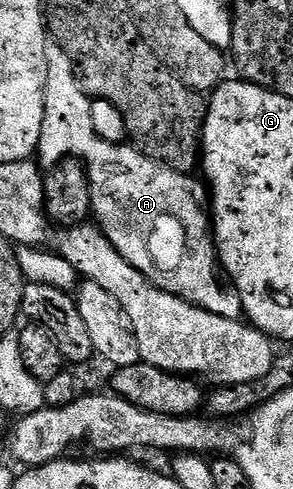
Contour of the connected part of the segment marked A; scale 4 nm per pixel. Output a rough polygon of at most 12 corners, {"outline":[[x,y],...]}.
{"outline":[[45,52],[38,161],[86,166],[109,244],[153,285],[242,319],[209,194],[106,142],[74,60]]}

